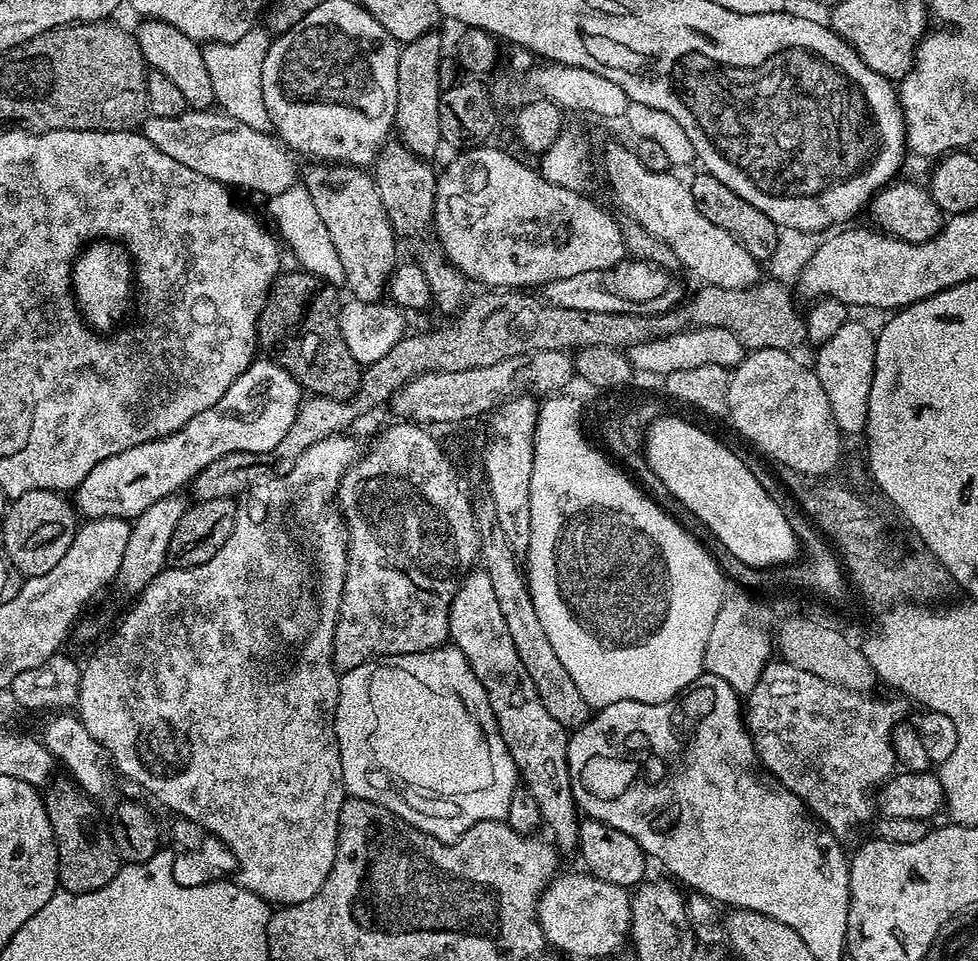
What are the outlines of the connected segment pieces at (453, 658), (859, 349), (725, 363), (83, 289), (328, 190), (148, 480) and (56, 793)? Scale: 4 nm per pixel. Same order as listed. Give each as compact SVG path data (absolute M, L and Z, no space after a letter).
M454 646L431 648L428 652L418 654L398 654L397 656L382 656L378 660L368 660L362 666L354 666L354 670L340 676L338 690L338 706L336 707L336 737L338 750L342 758L342 778L344 791L349 797L358 800L369 800L390 810L398 818L402 818L410 826L422 830L427 836L450 844L457 840L462 833L470 830L478 822L487 820L506 821L506 810L510 810L510 798L518 787L518 777L514 758L506 750L506 742L502 742L502 734L496 725L494 714L490 710L490 702L486 698L486 690L482 682L470 670L462 650Z
M849 318L842 326L842 330L838 330L838 334L834 334L834 338L830 338L825 344L819 345L815 352L814 371L818 382L822 382L822 390L826 390L826 398L830 398L834 422L845 437L859 437L866 426L870 382L874 378L876 337L873 329L859 324L856 318Z
M685 328L678 334L670 334L661 340L642 342L627 349L626 355L637 373L653 372L657 378L674 374L674 370L694 370L697 366L722 366L726 369L737 368L743 362L746 349L730 330L725 328Z
M101 238L89 243L72 265L72 295L89 328L100 334L111 333L121 323L128 299L134 296L134 265L125 245Z
M308 162L302 168L302 184L308 188L325 227L331 235L346 278L345 287L355 299L379 301L386 292L386 283L398 264L396 243L389 215L382 206L376 181L363 167L351 164Z
M256 358L244 373L234 379L218 402L200 414L195 414L190 422L186 422L186 426L182 426L174 434L142 442L142 446L130 446L130 450L122 450L122 454L114 454L98 462L98 466L94 466L94 470L90 470L90 474L86 474L86 478L82 478L80 485L74 489L74 507L84 520L118 518L131 521L140 516L142 510L150 510L154 502L162 502L162 498L177 495L181 490L187 489L193 478L206 470L210 462L222 458L222 454L274 450L274 446L278 446L278 442L286 438L286 430L294 426L301 403L301 386L286 369L273 360Z
M53 779L42 792L50 826L56 839L56 878L63 891L74 894L96 892L116 877L122 867L122 861L116 853L109 821L105 813L104 816L100 813L101 805L88 796L75 779L67 779Z

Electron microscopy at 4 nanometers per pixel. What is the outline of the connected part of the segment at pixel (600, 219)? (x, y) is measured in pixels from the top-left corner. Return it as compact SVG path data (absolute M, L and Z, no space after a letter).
M507 151L500 156L492 156L492 180L496 180L496 204L492 204L492 220L476 220L476 228L480 228L480 232L476 232L476 236L480 236L480 240L472 240L472 244L468 244L468 240L464 240L464 244L460 244L454 250L454 263L469 281L477 280L478 283L484 284L480 286L487 286L492 290L528 290L531 289L531 284L543 286L558 278L571 278L573 274L582 274L585 270L606 270L625 259L626 249L621 221L616 221L606 209L599 208L590 197L584 196L588 194L571 192L568 188L550 182L545 176L540 175L535 167L527 168Z

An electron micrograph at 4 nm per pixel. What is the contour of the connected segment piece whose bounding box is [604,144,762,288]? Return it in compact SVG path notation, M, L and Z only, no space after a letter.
M608 144L604 148L604 172L608 175L608 184L612 187L612 196L620 203L624 212L629 212L631 219L641 224L647 232L654 234L654 238L662 238L674 254L678 254L681 265L689 268L700 279L699 283L713 288L749 288L761 279L761 261L753 258L748 253L746 246L738 242L722 226L714 226L710 218L704 217L702 210L694 203L694 194L687 183L684 184L678 177L672 176L671 171L651 172L638 160L635 151L631 147L623 148L620 144Z

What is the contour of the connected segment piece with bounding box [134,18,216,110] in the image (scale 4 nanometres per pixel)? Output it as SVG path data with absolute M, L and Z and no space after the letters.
M144 18L139 23L140 25L134 28L134 35L144 55L144 63L148 65L149 69L166 74L166 78L170 78L170 82L174 82L174 86L178 86L178 90L182 90L182 98L186 98L189 109L211 109L216 95L214 86L210 83L210 74L206 71L204 48L197 41L186 38L186 34L182 34L182 30L161 20Z

